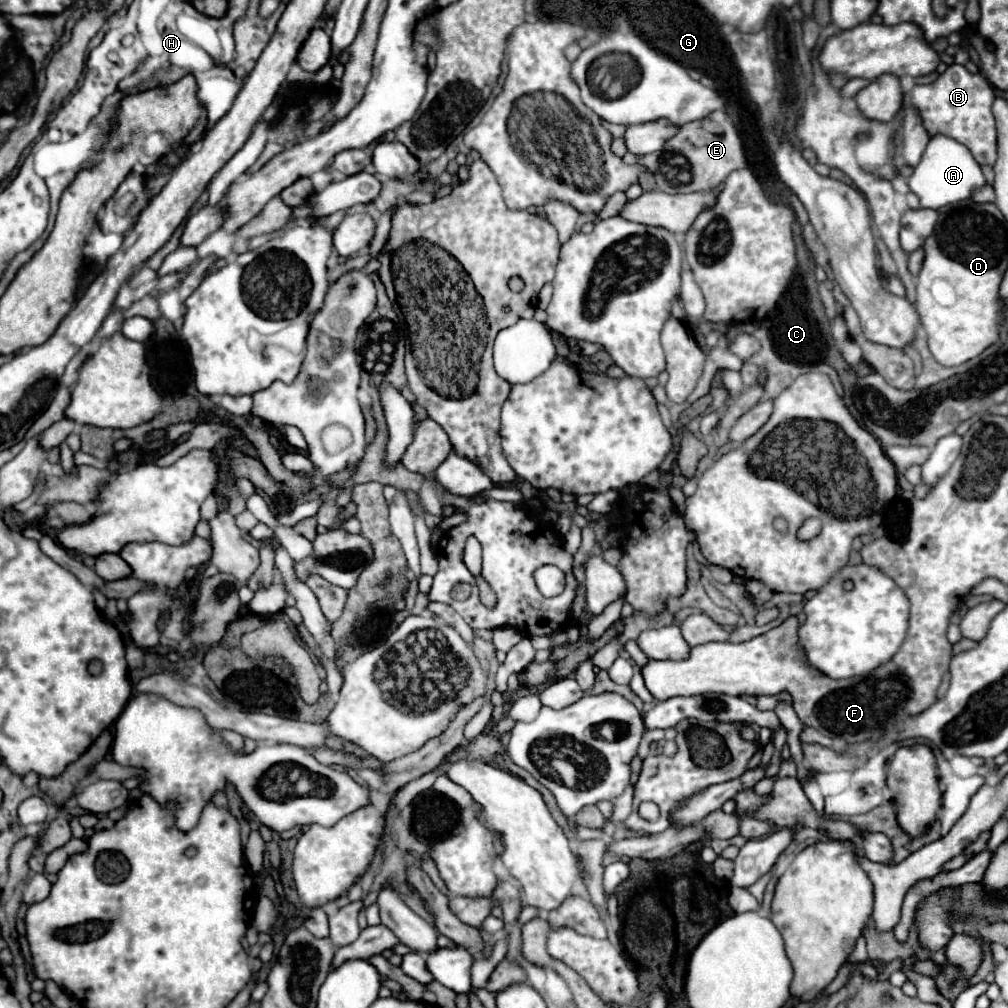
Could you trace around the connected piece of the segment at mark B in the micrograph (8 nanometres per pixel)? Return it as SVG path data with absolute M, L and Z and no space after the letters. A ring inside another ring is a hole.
M949 65L945 73L941 73L929 85L915 85L911 91L911 107L921 115L923 127L929 137L945 135L951 137L965 147L971 149L973 157L979 165L995 165L997 159L997 135L995 135L995 119L991 113L995 93L991 85L985 81L981 73L969 73L963 65Z

